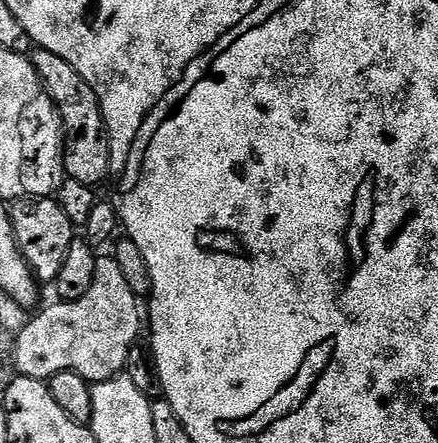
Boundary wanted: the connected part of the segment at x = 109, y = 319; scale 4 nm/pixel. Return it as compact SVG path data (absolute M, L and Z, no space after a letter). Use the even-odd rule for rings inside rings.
M96 258L93 285L89 285L89 293L81 301L55 301L36 319L28 318L16 341L18 374L24 379L50 381L57 373L72 371L91 385L120 374L138 340L139 303L115 258Z

